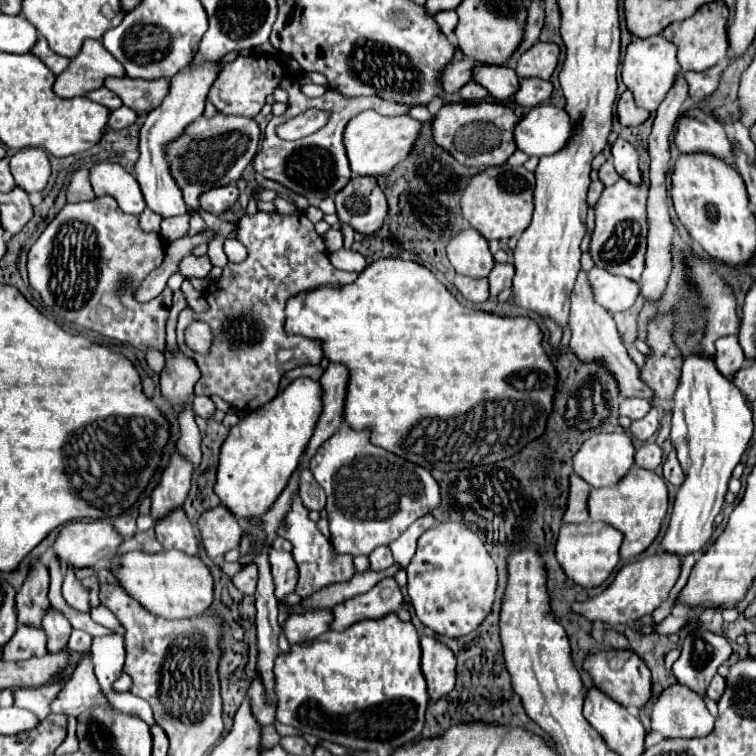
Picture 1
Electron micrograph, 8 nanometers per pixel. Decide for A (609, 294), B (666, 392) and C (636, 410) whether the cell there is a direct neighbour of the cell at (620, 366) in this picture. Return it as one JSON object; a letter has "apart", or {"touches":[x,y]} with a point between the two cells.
{"A":{"touches":[594,296]},"B":{"touches":[647,384]},"C":{"touches":[637,396]}}

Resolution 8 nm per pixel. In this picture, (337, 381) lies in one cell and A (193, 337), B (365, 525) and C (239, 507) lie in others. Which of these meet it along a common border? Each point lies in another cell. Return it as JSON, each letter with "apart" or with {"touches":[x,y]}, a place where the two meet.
{"A":"apart","B":{"touches":[324,441]},"C":{"touches":[318,419]}}

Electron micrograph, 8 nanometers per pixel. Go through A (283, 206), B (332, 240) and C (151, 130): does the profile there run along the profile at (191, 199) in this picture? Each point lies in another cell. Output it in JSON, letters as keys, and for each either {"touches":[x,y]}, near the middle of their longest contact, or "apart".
{"A":"apart","B":"apart","C":{"touches":[167,163]}}

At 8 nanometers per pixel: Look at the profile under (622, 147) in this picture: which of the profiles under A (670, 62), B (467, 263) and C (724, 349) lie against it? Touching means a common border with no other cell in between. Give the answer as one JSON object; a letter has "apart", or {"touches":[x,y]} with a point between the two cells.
{"A":"apart","B":"apart","C":"apart"}

